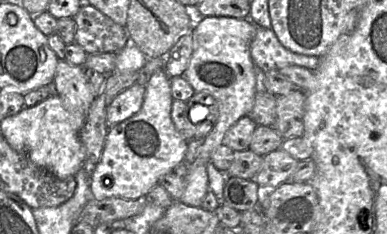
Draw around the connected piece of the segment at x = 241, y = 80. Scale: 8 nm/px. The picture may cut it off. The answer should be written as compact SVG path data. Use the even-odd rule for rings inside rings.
M225 16L197 17L193 33L193 53L189 66L181 77L189 82L195 92L207 93L215 98L218 119L212 131L203 139L197 158L193 163L187 164L187 185L180 199L186 205L202 207L204 197L209 190L207 163L211 162L211 152L223 144L228 129L252 111L257 81L250 44L256 31L257 26L250 19Z

